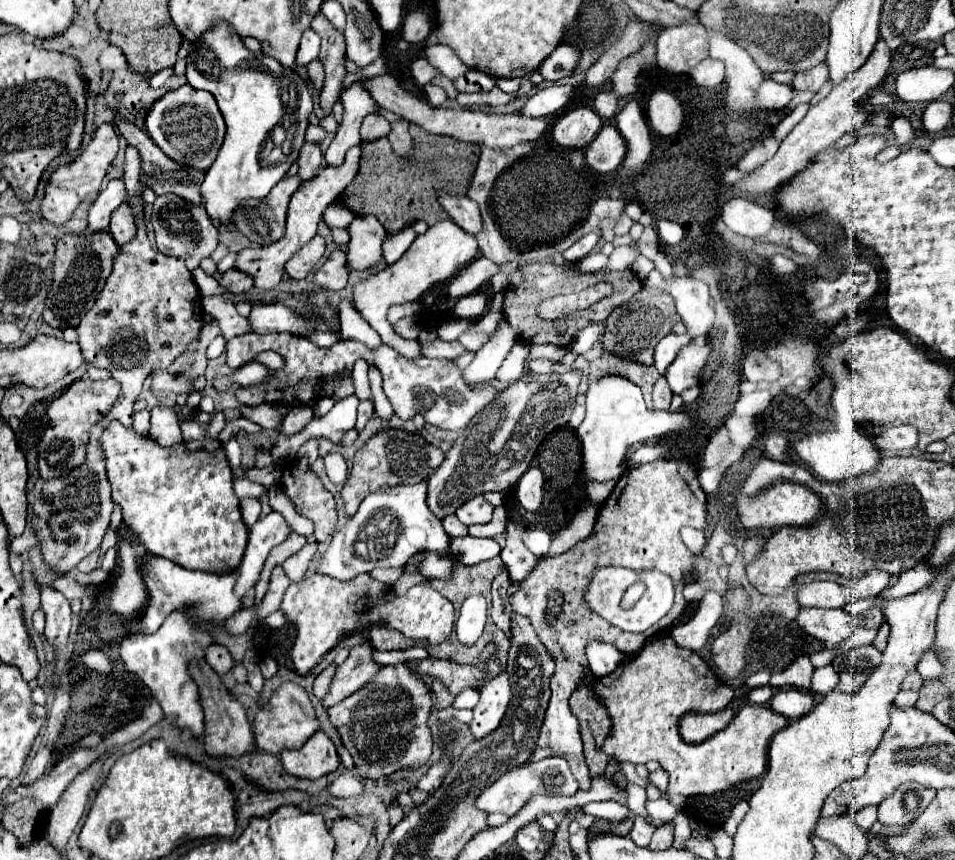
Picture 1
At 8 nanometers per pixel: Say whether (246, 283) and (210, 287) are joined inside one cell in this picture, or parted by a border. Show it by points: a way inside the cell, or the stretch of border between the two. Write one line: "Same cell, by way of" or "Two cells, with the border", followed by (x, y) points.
Two cells, with the border (218, 281), (218, 284), (225, 291), (228, 291), (229, 293), (232, 293), (233, 295), (237, 296)

